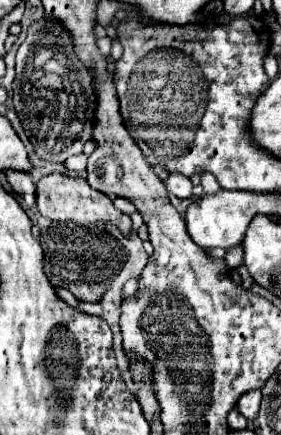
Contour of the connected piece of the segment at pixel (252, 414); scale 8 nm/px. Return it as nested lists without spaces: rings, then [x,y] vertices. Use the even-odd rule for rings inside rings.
[[[253,389],[251,393],[245,393],[239,401],[237,401],[237,409],[241,411],[241,415],[245,419],[255,419],[259,413],[259,401],[261,401],[261,389]]]

